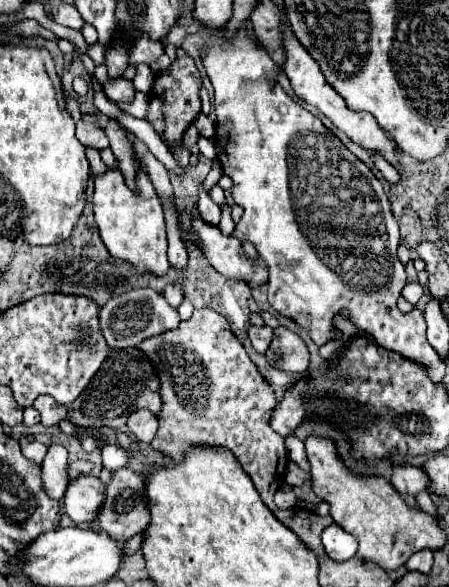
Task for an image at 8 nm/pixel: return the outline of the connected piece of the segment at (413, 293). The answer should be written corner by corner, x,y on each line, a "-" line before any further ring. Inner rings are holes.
413,280
413,282
405,285
401,294
408,302
415,306
423,295
423,285
419,284
417,280

